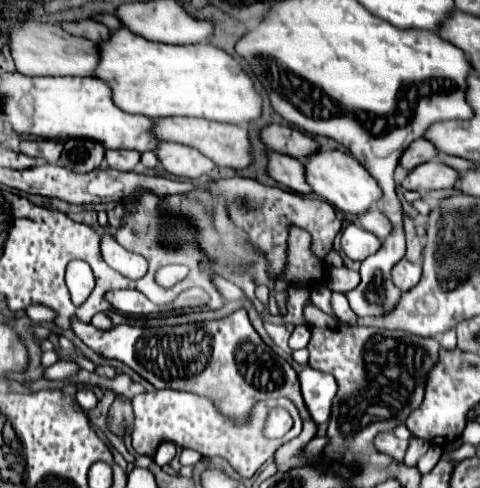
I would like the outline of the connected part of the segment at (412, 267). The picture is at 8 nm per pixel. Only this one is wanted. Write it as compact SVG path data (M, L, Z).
M403 258L395 268L393 268L393 282L405 292L409 288L413 288L421 278L421 266L409 262L407 258Z

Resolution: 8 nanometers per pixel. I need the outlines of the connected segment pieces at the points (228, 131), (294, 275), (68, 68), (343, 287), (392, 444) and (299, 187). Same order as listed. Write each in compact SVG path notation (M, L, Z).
M159 118L155 124L155 134L159 140L179 142L179 144L187 144L187 146L197 148L207 158L211 158L217 166L245 170L253 162L253 156L251 156L253 148L251 148L249 132L241 126L235 126L235 124L221 124L221 122L203 120L203 118Z
M291 226L287 240L287 264L279 278L287 286L305 286L323 278L323 262L311 252L311 234L297 226Z
M21 22L11 34L11 54L17 72L23 76L93 76L99 64L99 44L83 36L63 32L63 28L39 22Z
M331 268L327 272L327 286L333 290L333 292L339 292L339 294L345 294L349 290L353 290L357 284L359 284L359 272L351 270L351 268Z
M379 434L377 438L375 438L377 442L377 448L381 450L381 452L387 452L387 454L391 454L393 458L397 458L397 460L403 460L403 454L405 454L405 450L407 450L407 440L399 440L399 438L395 438L393 434Z
M271 152L267 172L279 184L291 188L297 194L311 194L313 192L305 180L305 164L297 158L291 158L291 156L285 156L279 152Z

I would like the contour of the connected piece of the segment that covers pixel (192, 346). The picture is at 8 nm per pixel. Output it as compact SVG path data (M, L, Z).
M237 310L235 314L223 320L199 324L183 324L173 328L137 328L121 324L105 332L97 330L91 324L75 320L73 332L99 356L127 364L155 388L187 390L199 396L209 396L215 402L219 402L219 408L227 416L235 420L243 420L257 400L279 396L293 400L303 418L303 432L297 438L293 438L287 446L281 446L275 452L277 470L283 472L301 464L317 464L319 460L325 460L322 456L302 455L303 446L317 432L317 424L311 420L311 414L307 412L307 406L301 398L297 372L285 358L281 358L275 352L271 360L271 348L255 332L245 310Z

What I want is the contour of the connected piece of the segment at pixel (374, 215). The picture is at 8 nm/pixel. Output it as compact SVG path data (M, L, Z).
M371 208L371 210L365 212L363 216L359 216L359 224L361 224L365 230L373 232L379 240L385 240L385 238L391 236L391 232L393 232L391 222L389 222L387 216L383 216L383 212L379 212L377 208Z

